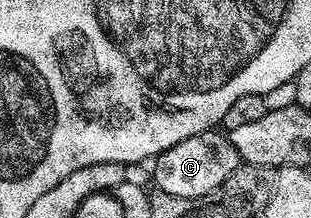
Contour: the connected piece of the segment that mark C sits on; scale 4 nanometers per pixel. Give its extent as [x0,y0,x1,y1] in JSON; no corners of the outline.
[153,129,241,199]

